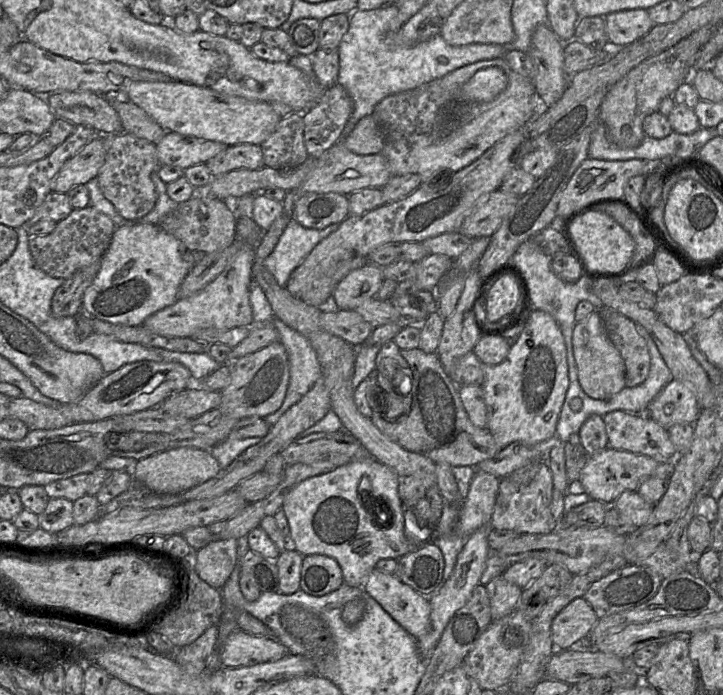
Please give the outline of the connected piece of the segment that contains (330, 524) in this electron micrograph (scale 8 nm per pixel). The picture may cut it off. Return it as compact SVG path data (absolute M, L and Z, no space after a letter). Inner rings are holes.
M367 456L300 482L286 495L281 507L288 521L290 540L294 549L303 556L321 554L335 559L342 570L343 582L352 587L363 588L380 559L398 560L419 547L413 544L404 532L406 506L398 493L399 478L391 468ZM363 478L367 479L368 486L364 492L361 492L360 482ZM378 508L383 508L387 512L387 520L381 525L376 525L373 520L373 511Z

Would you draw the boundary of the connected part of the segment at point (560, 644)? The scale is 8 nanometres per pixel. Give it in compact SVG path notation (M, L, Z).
M583 597L573 599L552 621L551 635L556 649L587 647L586 638L597 621L593 608Z

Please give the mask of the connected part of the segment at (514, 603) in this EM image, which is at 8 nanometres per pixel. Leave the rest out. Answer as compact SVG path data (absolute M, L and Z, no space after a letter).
M503 575L493 578L484 585L490 599L492 620L509 615L518 608L522 590L520 587L507 582Z

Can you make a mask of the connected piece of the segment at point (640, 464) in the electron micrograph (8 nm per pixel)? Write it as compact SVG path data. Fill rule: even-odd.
M606 448L589 457L579 476L579 484L591 500L614 504L625 491L637 491L640 483L650 476L659 462L651 457L623 450Z

